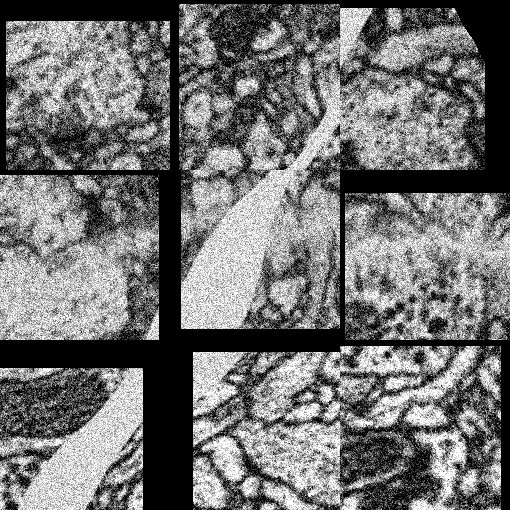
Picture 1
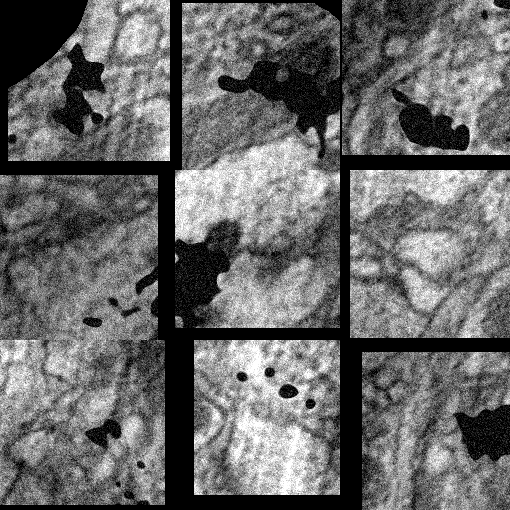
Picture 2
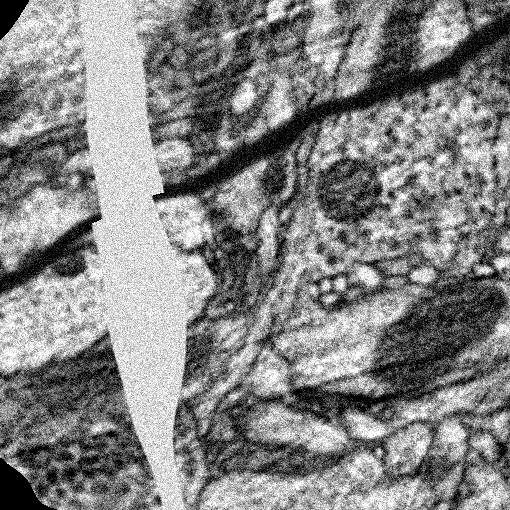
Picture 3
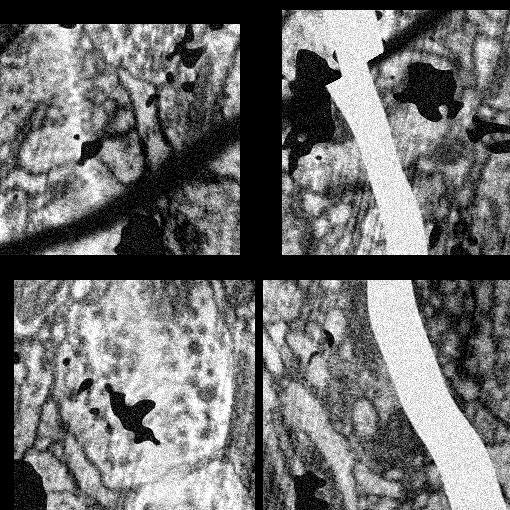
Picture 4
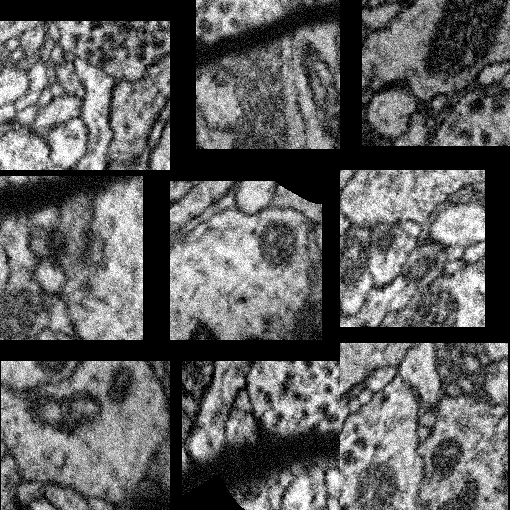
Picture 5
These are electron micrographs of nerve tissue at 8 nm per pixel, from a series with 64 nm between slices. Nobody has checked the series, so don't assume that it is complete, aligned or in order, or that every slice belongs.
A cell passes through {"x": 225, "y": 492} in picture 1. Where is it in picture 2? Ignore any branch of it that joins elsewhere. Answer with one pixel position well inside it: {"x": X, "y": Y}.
{"x": 436, "y": 253}

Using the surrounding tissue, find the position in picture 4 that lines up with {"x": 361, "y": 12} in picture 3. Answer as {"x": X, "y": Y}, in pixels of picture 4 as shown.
{"x": 296, "y": 469}

